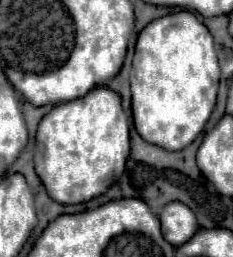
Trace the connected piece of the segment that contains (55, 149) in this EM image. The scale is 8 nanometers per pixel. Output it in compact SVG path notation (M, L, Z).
M94 88L86 98L78 98L74 102L64 102L54 106L40 122L36 134L34 148L34 164L36 174L40 176L46 192L54 202L60 204L80 204L88 202L100 194L104 194L124 172L126 158L130 154L130 134L128 134L128 118L122 110L120 96L110 88Z

